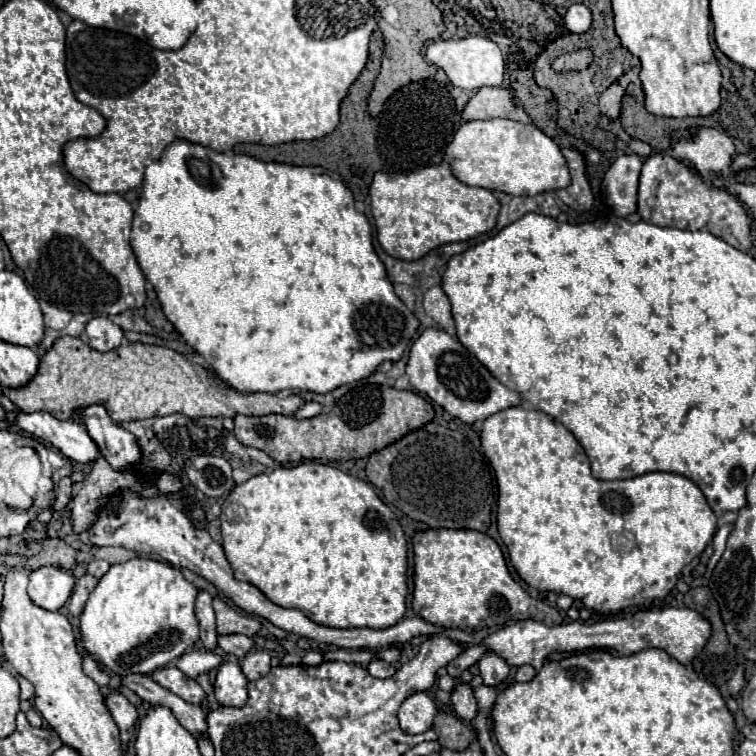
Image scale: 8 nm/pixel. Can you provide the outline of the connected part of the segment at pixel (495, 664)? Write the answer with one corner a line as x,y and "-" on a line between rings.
486,651
482,659
478,661
478,665
480,665
480,675
486,685
498,685
500,681
508,677
508,671
510,671
510,665
494,651

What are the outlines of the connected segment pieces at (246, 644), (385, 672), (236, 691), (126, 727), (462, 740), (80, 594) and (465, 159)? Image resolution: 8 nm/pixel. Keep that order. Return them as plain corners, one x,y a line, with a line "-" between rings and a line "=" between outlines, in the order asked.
220,635
218,637
218,647
224,653
232,653
238,659
242,659
254,647
254,639
250,639
246,635
=
376,659
376,661
370,661
370,665
368,665
368,671
370,671
370,675
384,679
384,677
390,677
390,675
394,675
394,665
390,665
390,663
382,661
382,659
=
222,663
216,675
214,693
220,705
244,707
248,699
248,679
238,663
=
108,693
104,697
104,703
112,715
112,719
116,721
118,729
120,729
120,741
122,741
122,749
126,751
134,731
136,731
136,721
138,721
138,711
132,703
128,703
128,699
120,693
=
438,713
434,717
434,731
438,733
438,743
452,751
464,751
476,739
476,731
452,713
=
82,575
78,581
76,581
76,587
74,587
74,593
70,597
70,613
72,615
80,615
84,611
84,605
88,601
88,595
94,591
94,587
98,585
98,579
92,577
92,575
=
512,119
462,123
446,147
444,161
462,183
510,195
538,195
570,185
570,173
560,147
538,127

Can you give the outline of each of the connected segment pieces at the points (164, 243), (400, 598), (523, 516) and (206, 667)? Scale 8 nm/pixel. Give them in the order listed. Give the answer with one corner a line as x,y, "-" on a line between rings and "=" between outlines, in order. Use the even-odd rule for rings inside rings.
176,139
164,149
162,157
150,163
144,171
142,193
138,199
138,209
134,211
130,245
144,277
154,285
166,319
178,329
184,341
210,363
214,373
238,393
276,393
284,389
328,393
344,383
370,377
386,359
398,361
418,329
418,319
396,297
386,269
374,253
368,219
354,209
354,197
339,175
322,167
264,163
250,155
232,151
218,153
204,145
=
317,461
302,462
294,467
278,467
272,473
262,473
242,485
236,485
230,491
230,495
222,501
220,521
222,521
222,547
226,553
226,559
232,565
234,577
240,581
252,583
272,603
276,603
280,607
300,609
314,623
326,625
326,627
340,627
340,629
346,629
346,627
390,627
390,623
398,623
398,619
402,619
402,615
406,613
406,591
408,591
408,587
406,587
406,567
408,567
406,537
404,537
404,531
402,531
396,515
392,513
392,509
386,503
382,503
382,499
376,495
374,487
362,479
350,477
332,465
324,465
324,463
=
510,407
494,413
484,419
480,443
496,473
496,523
516,573
530,587
570,595
582,601
586,609
616,613
626,607
648,607
654,599
664,599
674,589
682,567
704,551
716,531
716,515
688,477
644,473
622,481
598,481
592,477
590,461
574,435
544,411
-
626,529
634,533
636,547
630,553
616,553
612,533
=
186,651
178,661
176,667
186,673
188,677
196,679
202,673
208,673
210,669
216,669
222,663
222,657
214,651

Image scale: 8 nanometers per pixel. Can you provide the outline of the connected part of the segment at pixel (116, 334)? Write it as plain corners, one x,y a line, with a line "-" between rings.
94,317
86,325
86,337
92,349
96,351
112,351
122,345
124,331
114,325
108,317

